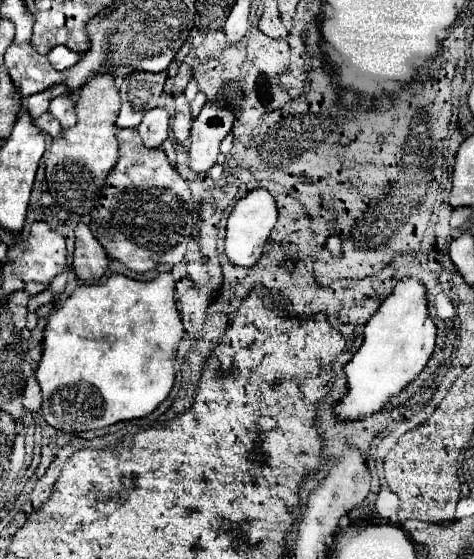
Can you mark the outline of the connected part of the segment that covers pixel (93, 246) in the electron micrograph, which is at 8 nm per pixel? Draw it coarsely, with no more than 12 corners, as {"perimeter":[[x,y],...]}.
{"perimeter":[[86,224],[76,228],[74,272],[98,280],[108,256]]}

